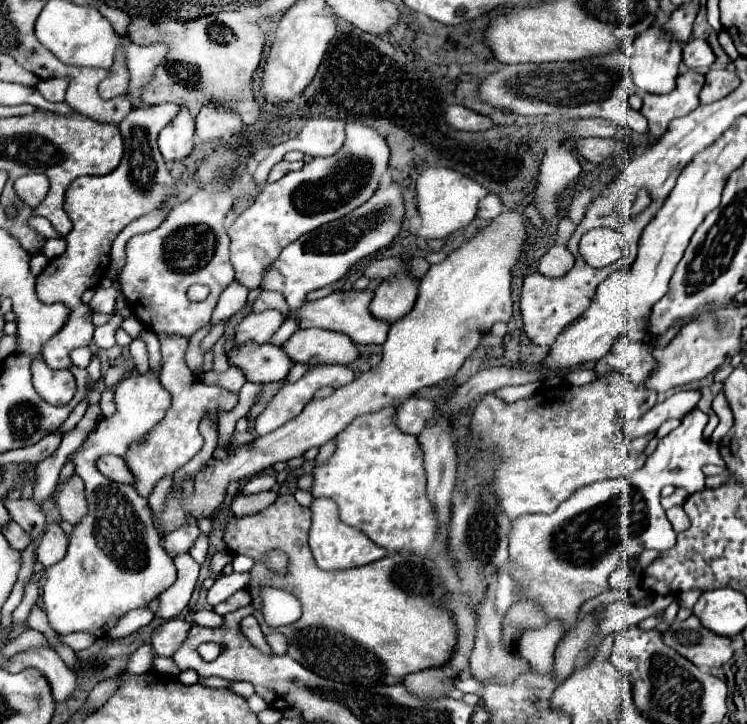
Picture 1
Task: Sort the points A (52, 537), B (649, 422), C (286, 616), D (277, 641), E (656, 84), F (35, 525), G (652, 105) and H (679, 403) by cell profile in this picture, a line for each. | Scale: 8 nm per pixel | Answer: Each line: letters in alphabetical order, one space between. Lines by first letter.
A
B H
C
D
E
F
G

